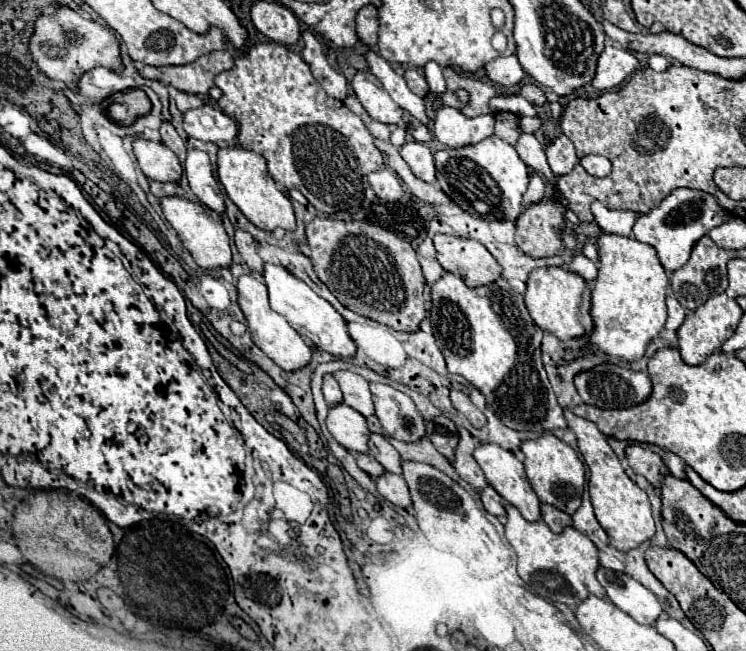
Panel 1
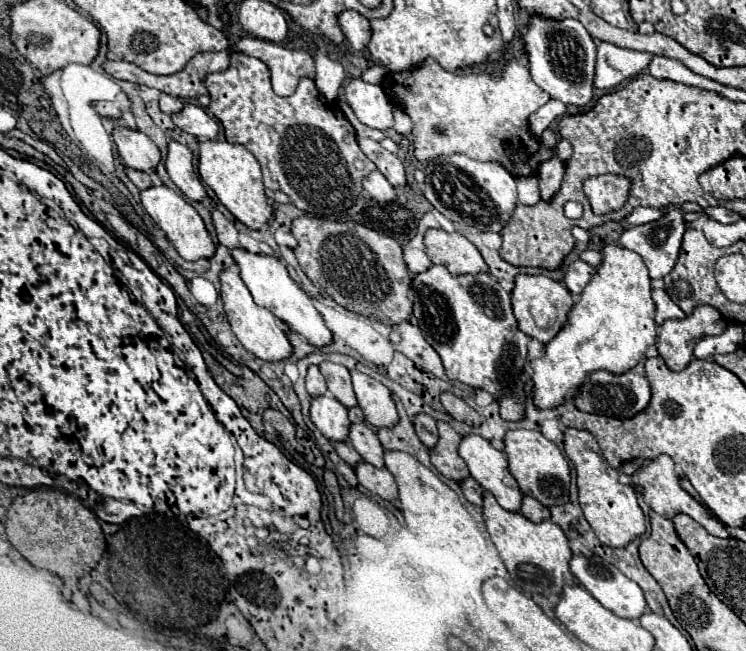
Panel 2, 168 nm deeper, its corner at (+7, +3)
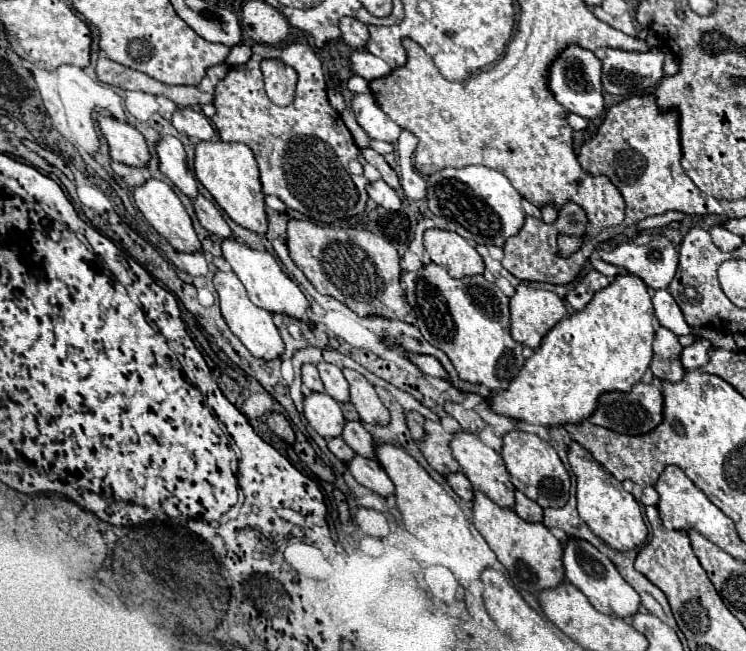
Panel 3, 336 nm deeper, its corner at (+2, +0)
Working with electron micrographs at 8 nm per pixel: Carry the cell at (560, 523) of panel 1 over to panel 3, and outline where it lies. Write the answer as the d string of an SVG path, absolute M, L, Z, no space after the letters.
M515 492L515 512L525 522L541 522L543 520L543 508L537 502L529 500L521 492Z

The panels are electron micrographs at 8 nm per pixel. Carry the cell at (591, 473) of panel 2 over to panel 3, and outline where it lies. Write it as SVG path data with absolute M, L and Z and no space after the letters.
M573 442L569 448L569 464L577 476L577 512L581 520L593 530L595 536L599 536L607 546L615 550L639 548L647 538L647 526L643 522L639 502L629 492L625 492L622 483L599 462L595 462L593 456L577 442Z

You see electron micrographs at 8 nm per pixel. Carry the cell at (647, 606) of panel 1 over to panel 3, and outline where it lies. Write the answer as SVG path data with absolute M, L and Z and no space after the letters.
M577 538L567 540L567 544L563 546L563 568L565 568L567 580L573 586L577 586L589 598L593 608L599 610L601 614L619 616L623 620L629 620L637 612L637 608L641 604L639 594L621 578L621 574L613 566L613 562L587 540L577 540Z

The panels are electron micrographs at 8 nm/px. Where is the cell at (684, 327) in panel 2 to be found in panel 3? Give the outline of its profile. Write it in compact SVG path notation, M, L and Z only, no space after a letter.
M659 328L655 332L655 342L653 342L653 360L649 366L651 374L659 380L679 382L685 374L679 354L681 354L681 344L677 342L677 336L667 328Z

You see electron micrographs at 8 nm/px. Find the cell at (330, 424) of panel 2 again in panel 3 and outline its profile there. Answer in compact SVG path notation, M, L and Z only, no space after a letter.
M309 392L303 400L303 414L309 426L325 440L335 438L343 432L345 418L339 404L325 392Z

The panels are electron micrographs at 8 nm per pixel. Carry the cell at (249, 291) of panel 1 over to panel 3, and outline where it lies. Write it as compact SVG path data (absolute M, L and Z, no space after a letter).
M215 272L215 290L219 294L219 304L221 304L221 314L229 326L229 330L243 342L243 346L255 356L255 358L263 358L263 360L273 360L277 356L283 354L285 344L279 336L277 326L273 324L273 318L267 310L257 308L249 298L247 292L243 288L243 284L239 282L239 278L233 272Z

